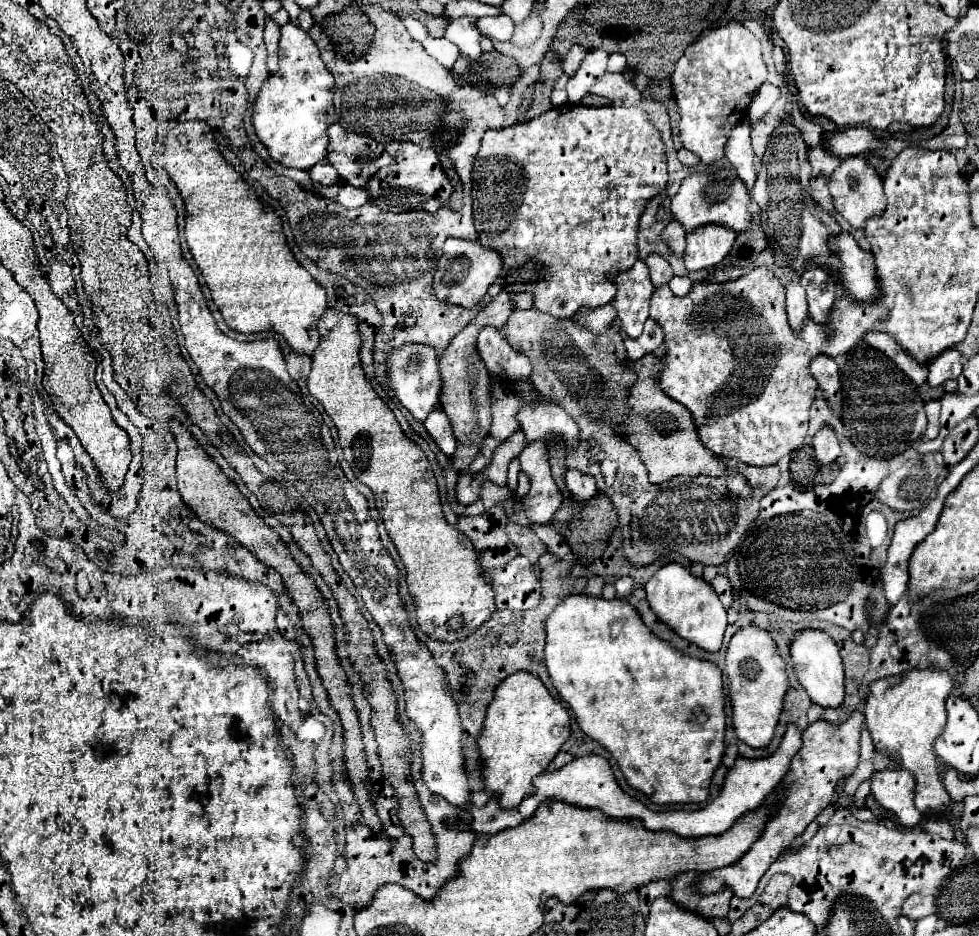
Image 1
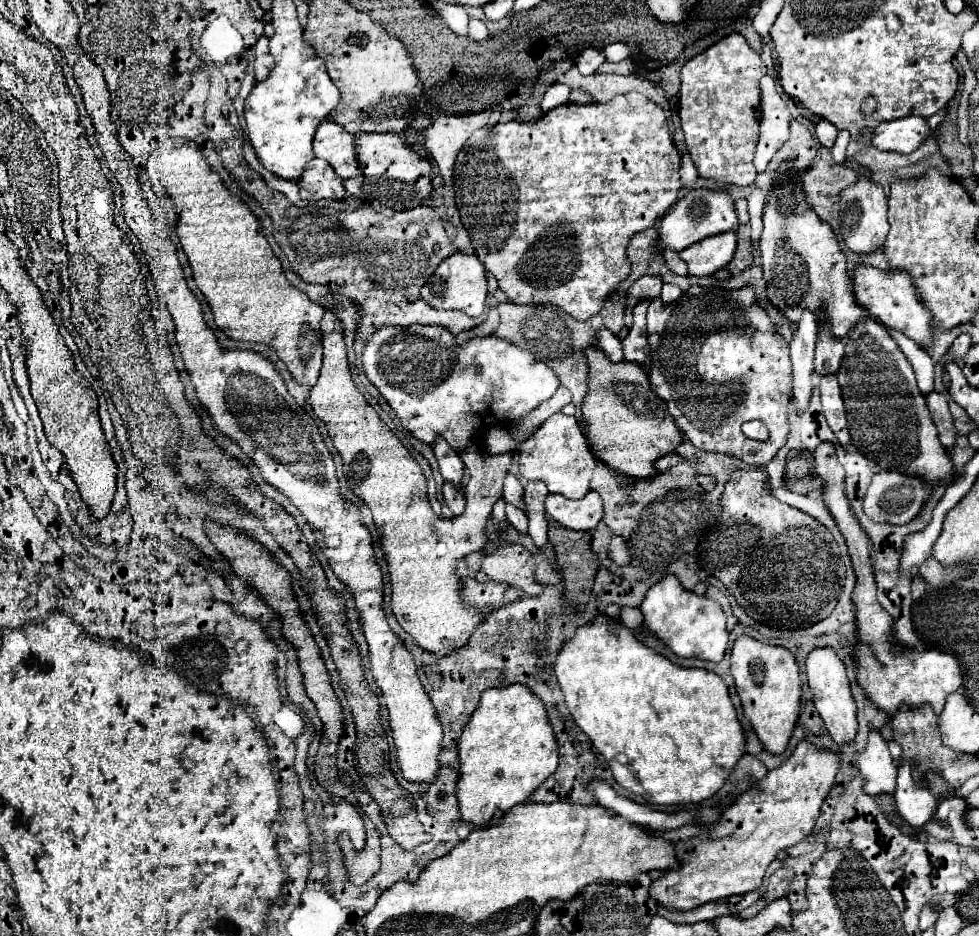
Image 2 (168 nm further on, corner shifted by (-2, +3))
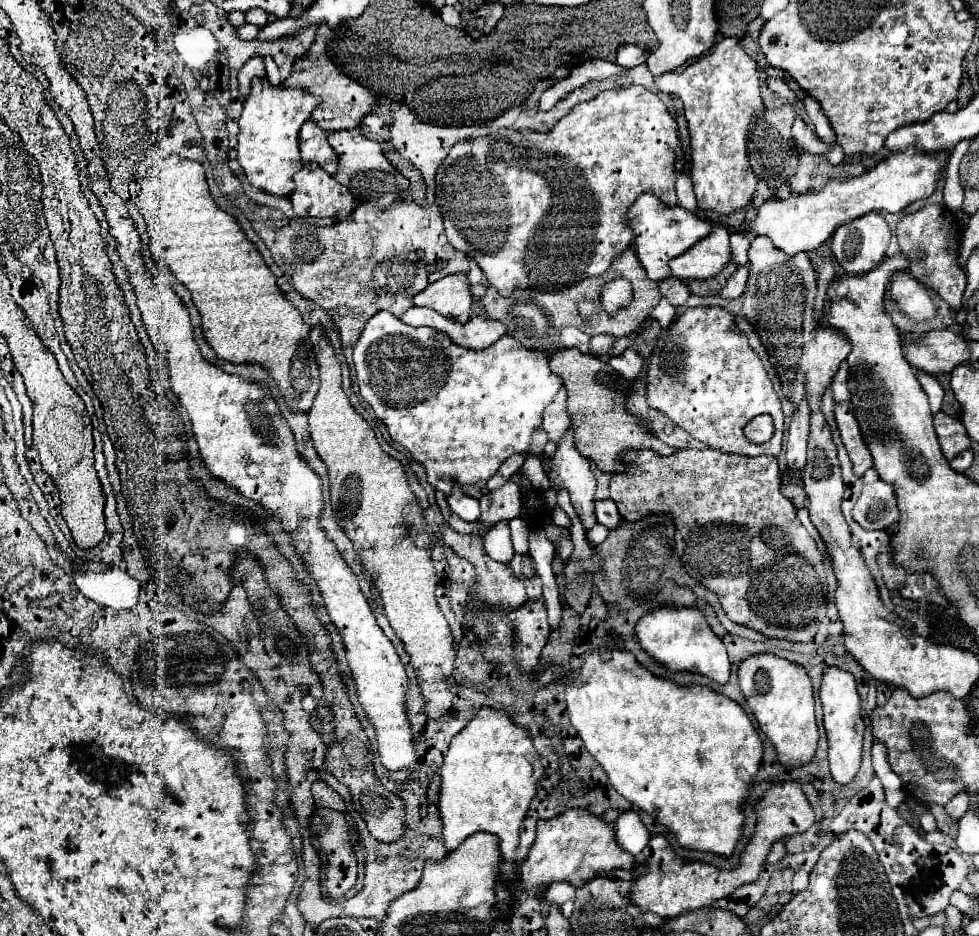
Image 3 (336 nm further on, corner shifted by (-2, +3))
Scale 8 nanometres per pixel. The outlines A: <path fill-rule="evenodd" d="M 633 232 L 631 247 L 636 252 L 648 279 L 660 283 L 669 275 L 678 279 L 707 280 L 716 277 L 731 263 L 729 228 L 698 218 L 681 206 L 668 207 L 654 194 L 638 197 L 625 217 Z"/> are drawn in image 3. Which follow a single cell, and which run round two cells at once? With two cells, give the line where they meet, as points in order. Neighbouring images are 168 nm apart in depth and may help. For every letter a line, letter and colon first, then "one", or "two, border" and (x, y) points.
A: two, border (714, 224), (702, 239), (688, 247), (667, 264), (671, 274)

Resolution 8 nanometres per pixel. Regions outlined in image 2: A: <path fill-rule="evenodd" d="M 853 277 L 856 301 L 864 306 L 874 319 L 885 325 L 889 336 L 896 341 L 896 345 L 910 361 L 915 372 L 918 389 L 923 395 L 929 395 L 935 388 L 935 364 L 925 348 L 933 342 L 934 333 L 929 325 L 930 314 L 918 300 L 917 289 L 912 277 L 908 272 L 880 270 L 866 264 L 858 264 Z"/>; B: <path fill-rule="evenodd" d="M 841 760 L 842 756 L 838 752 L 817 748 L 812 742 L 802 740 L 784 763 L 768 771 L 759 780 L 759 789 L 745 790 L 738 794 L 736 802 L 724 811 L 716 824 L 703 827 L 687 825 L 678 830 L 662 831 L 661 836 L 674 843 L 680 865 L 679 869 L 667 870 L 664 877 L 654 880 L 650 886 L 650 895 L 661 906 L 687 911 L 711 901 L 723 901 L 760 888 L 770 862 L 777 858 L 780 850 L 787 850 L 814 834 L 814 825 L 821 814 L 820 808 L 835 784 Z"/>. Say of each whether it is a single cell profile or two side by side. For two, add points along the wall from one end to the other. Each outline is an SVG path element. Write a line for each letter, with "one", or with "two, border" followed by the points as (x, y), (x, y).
A: two, border (886, 328), (889, 326), (899, 330), (919, 345), (925, 347)
B: one

